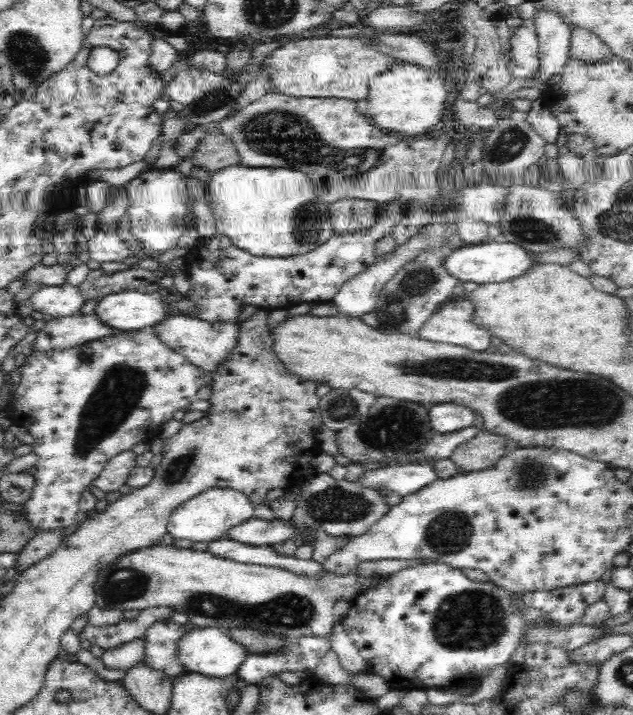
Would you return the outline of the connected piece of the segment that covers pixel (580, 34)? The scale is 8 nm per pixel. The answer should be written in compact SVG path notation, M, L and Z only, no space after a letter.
M572 26L570 34L570 57L582 61L602 61L612 56L609 46L587 28Z

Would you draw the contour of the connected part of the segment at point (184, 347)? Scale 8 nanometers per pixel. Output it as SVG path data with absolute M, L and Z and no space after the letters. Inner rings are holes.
M170 315L165 321L153 326L155 335L167 348L184 356L194 367L207 374L217 371L226 362L232 351L238 346L239 323L224 322L223 320L208 321L186 315Z

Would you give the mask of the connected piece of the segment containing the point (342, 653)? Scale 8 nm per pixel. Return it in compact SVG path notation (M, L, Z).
M339 621L334 624L329 639L332 651L336 653L340 664L346 672L354 673L354 675L365 673L366 667L364 666L362 655Z

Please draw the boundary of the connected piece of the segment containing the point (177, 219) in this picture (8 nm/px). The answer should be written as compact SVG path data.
M149 167L128 181L125 187L131 203L127 214L130 215L129 224L133 236L151 251L161 253L174 248L186 230L186 215L189 214L186 207L187 180L174 168L160 170Z

